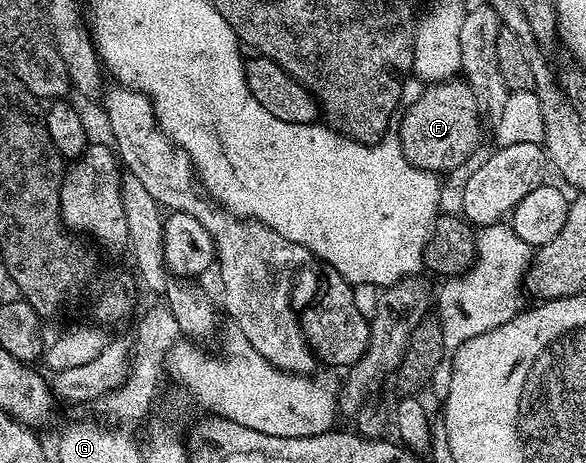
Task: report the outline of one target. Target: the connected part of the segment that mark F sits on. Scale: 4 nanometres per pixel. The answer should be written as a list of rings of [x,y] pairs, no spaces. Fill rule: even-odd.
[[[453,77],[443,83],[433,83],[425,86],[424,92],[418,97],[418,101],[407,104],[399,116],[400,144],[402,153],[418,169],[441,173],[440,171],[456,171],[476,151],[480,143],[480,119],[482,112],[474,101],[474,93],[467,83]]]

